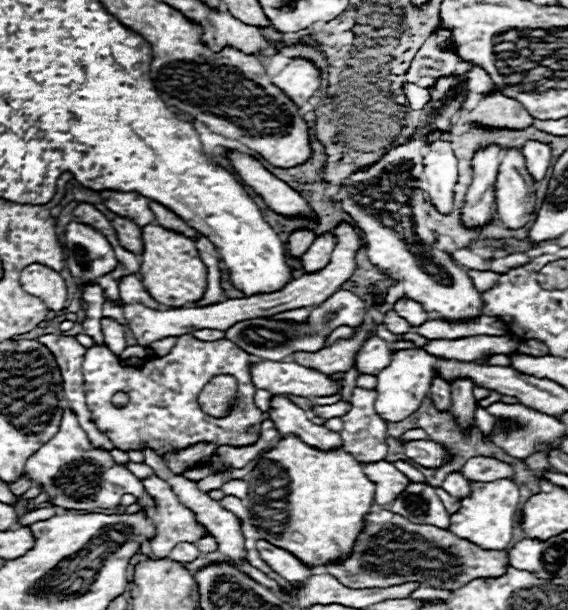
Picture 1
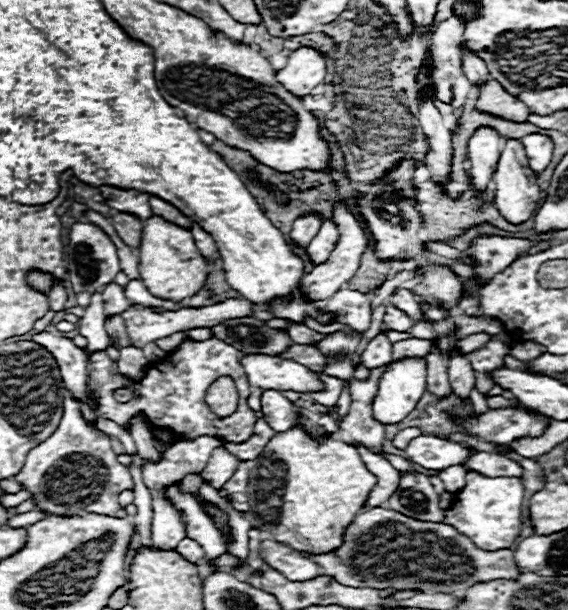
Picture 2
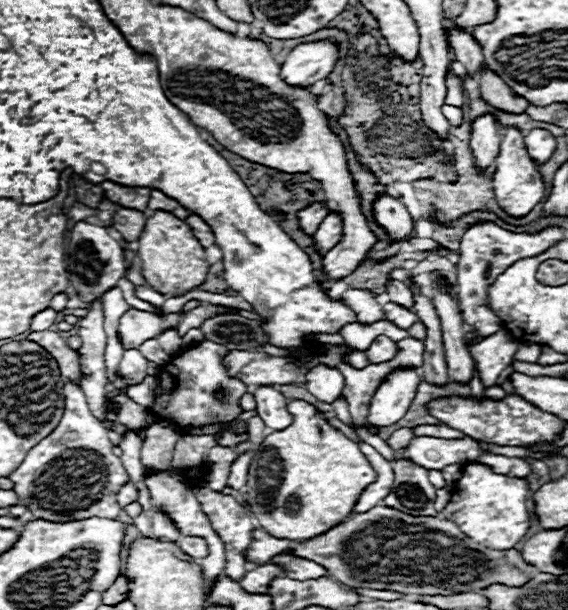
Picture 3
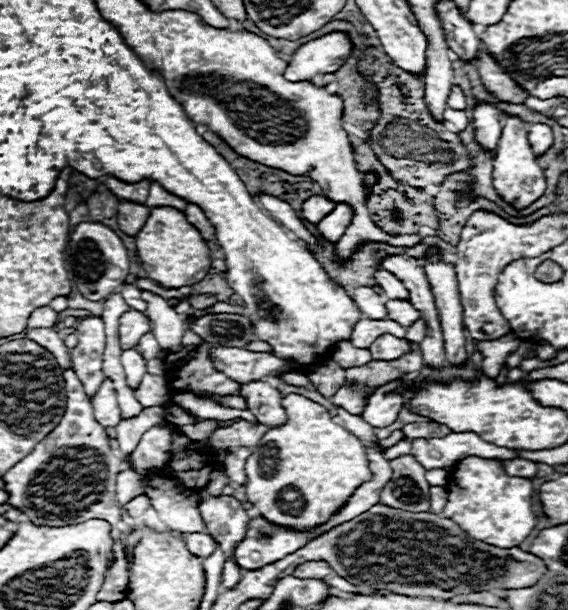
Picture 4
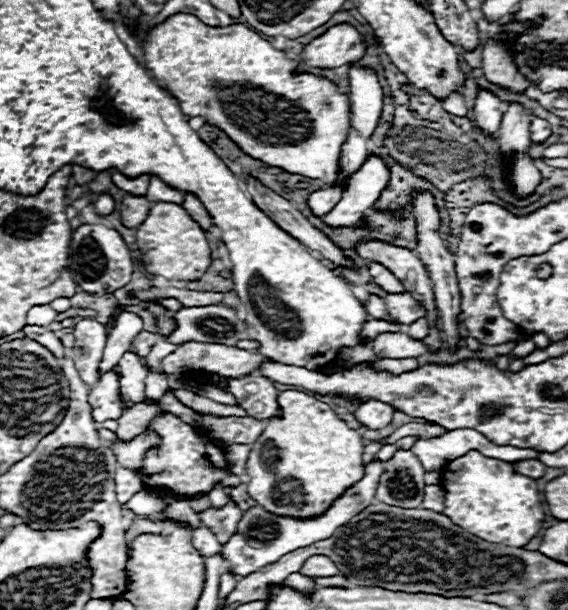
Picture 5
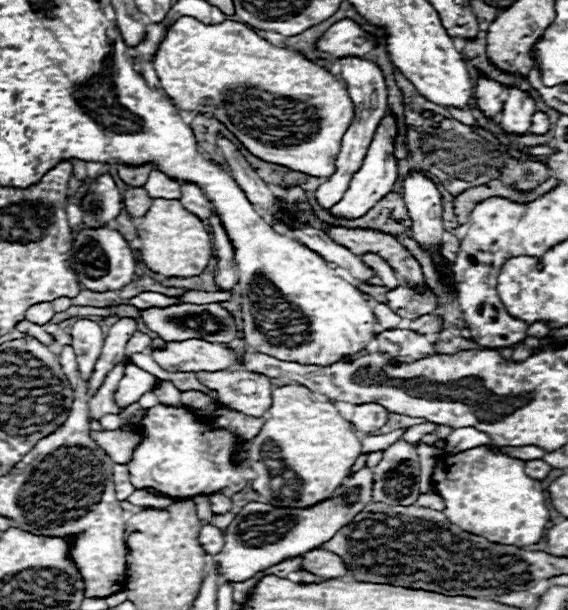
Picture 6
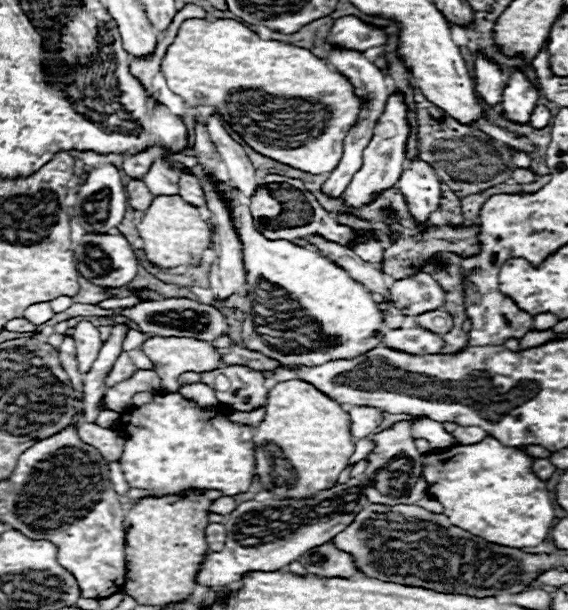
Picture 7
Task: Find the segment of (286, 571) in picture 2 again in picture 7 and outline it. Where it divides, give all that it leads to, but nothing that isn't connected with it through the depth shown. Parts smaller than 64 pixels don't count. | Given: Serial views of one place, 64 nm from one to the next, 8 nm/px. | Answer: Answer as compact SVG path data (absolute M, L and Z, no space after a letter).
M332 540L300 556L300 564L306 568L308 574L316 574L320 578L350 578L358 572L352 558L346 552L336 550L332 546Z

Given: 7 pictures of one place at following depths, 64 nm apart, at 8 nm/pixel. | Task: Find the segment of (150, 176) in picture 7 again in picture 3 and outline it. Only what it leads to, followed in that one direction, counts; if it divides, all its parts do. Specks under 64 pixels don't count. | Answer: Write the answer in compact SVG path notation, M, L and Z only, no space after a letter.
M152 190L150 202L148 202L148 210L164 210L164 212L172 212L172 214L178 216L180 220L186 220L186 216L188 216L188 212L186 212L176 200L164 196L164 194L158 192L158 190Z

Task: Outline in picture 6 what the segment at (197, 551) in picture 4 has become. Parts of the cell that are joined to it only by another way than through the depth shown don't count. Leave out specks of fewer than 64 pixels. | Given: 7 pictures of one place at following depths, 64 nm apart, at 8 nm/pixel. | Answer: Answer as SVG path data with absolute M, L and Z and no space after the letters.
M204 524L202 528L200 528L200 534L198 534L198 542L200 542L200 546L204 548L204 552L208 552L208 554L218 554L220 550L222 550L222 546L224 546L224 536L222 536L222 532L218 530L218 528L214 528L214 526L210 526L210 524Z

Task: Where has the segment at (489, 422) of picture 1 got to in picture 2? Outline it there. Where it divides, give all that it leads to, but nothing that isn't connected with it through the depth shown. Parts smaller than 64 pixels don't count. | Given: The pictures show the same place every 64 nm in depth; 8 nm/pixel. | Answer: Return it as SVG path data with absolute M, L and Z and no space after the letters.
M474 387L470 393L470 400L472 403L472 412L475 415L480 415L488 410L487 401L483 394L480 394Z

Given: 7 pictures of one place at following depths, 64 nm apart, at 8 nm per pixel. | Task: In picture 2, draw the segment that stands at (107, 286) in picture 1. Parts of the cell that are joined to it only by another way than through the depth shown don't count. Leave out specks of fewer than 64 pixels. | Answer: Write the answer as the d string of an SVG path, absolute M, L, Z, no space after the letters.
M110 282L110 286L102 292L102 298L104 298L104 308L106 308L106 314L118 314L118 312L124 312L126 306L130 306L130 302L124 298L124 290L122 286L118 286L116 282Z

